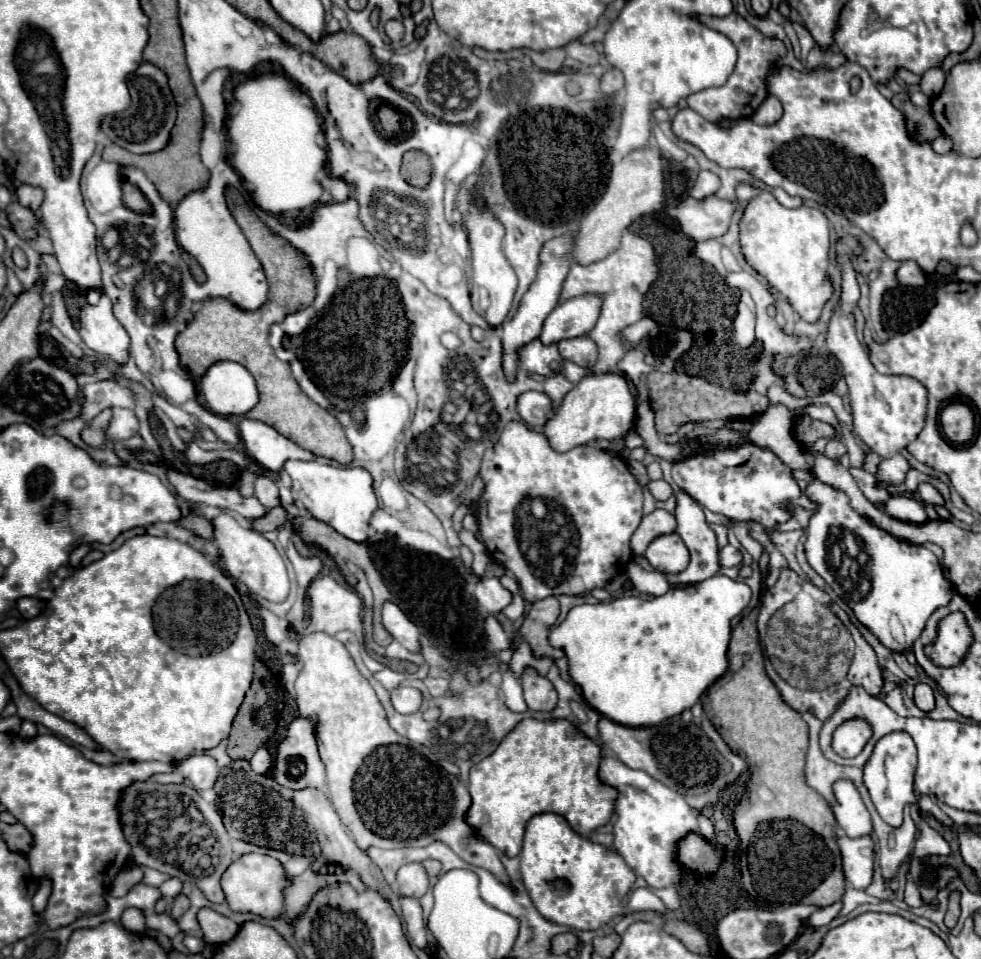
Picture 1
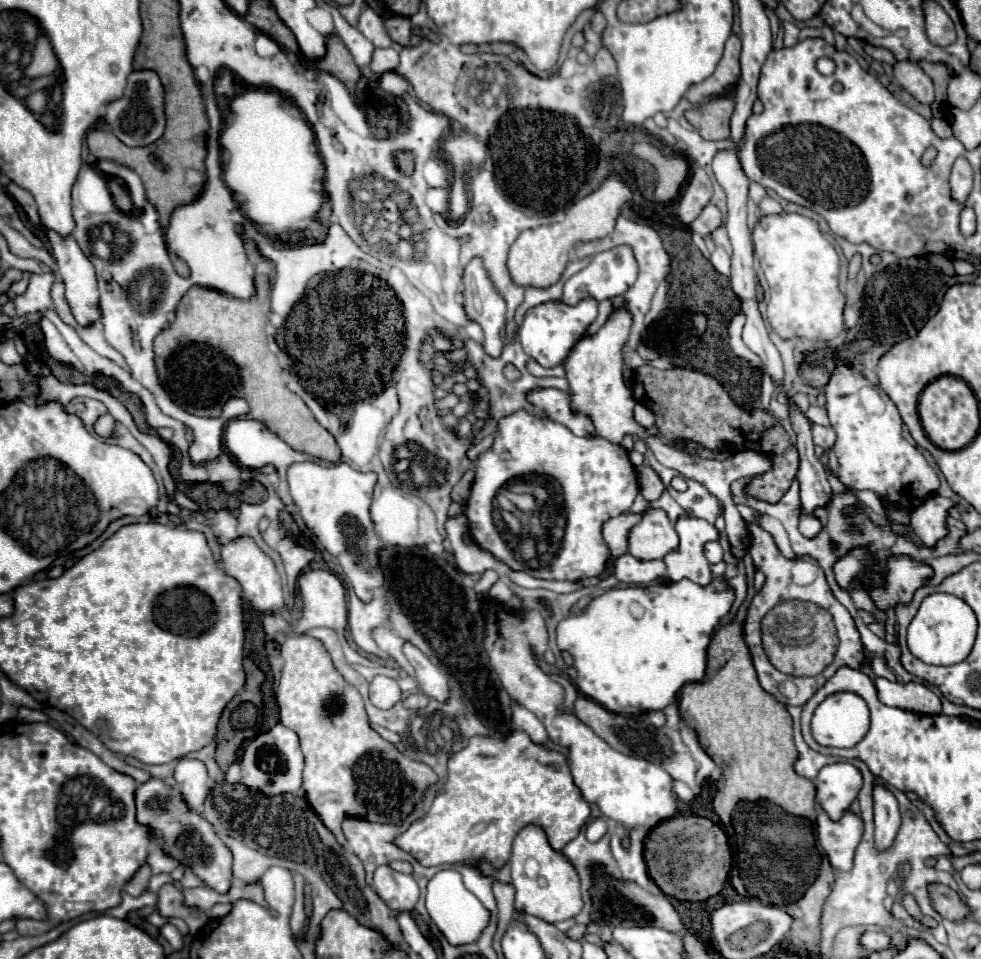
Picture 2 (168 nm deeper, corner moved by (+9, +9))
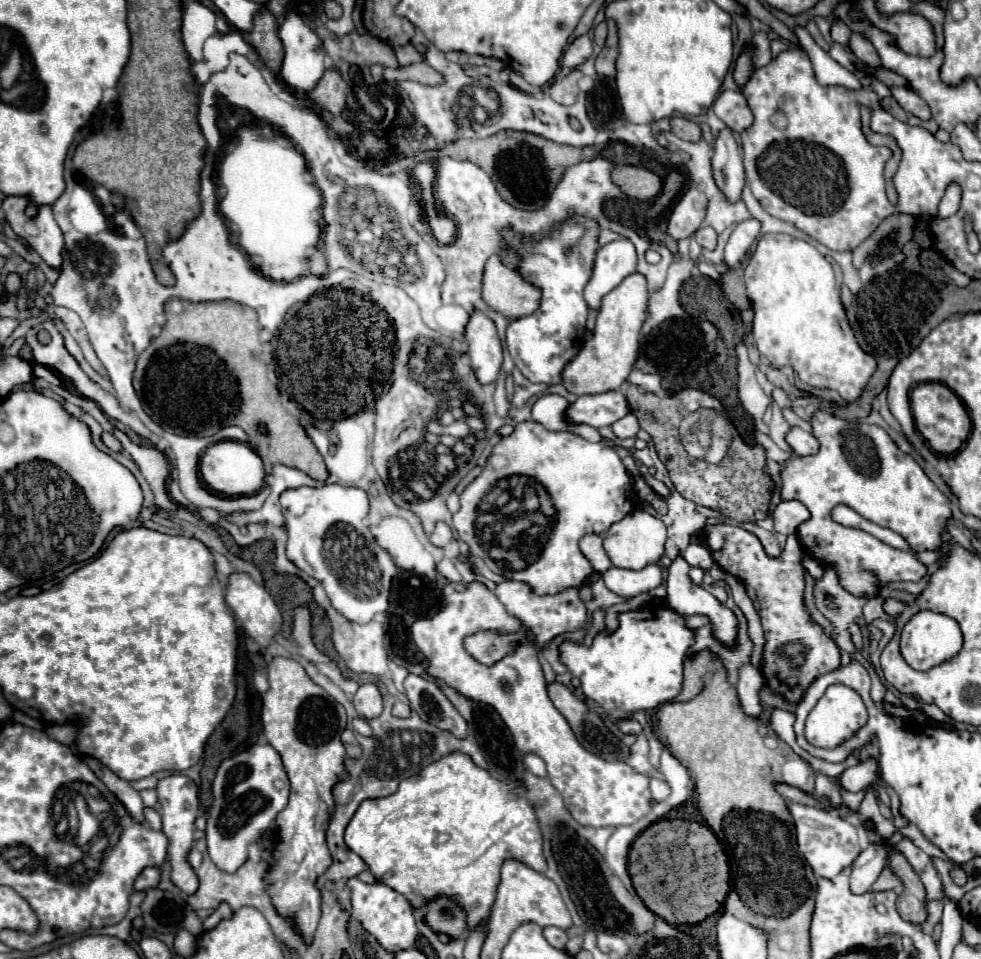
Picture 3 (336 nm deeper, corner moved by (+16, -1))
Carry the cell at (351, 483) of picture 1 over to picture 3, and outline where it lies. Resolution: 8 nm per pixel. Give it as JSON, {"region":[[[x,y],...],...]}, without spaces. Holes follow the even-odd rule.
{"region":[[[328,484],[322,488],[296,488],[286,490],[280,496],[282,512],[286,518],[286,530],[288,530],[288,544],[286,544],[286,556],[288,560],[304,570],[308,576],[316,578],[328,598],[330,604],[350,622],[366,624],[370,622],[378,612],[388,610],[388,596],[390,596],[390,584],[396,576],[396,566],[386,550],[382,550],[368,528],[368,496],[360,488],[344,488],[340,484]]]}

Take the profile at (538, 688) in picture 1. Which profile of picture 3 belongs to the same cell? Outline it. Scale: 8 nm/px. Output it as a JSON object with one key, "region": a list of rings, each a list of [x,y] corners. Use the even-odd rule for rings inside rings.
{"region":[[[474,580],[474,582],[466,584],[466,588],[462,592],[450,592],[446,596],[444,608],[438,614],[434,614],[432,618],[422,618],[412,624],[412,628],[410,628],[412,640],[418,646],[418,650],[424,654],[424,660],[428,664],[426,674],[436,680],[442,680],[446,686],[454,688],[458,694],[462,694],[464,698],[468,698],[472,702],[482,702],[486,706],[492,706],[498,712],[498,716],[504,720],[508,730],[512,732],[516,748],[522,754],[536,754],[546,762],[550,784],[560,792],[572,818],[576,822],[580,822],[582,826],[624,826],[624,824],[632,824],[632,822],[640,820],[644,814],[648,814],[648,806],[652,806],[648,778],[640,772],[634,772],[624,762],[602,760],[600,756],[590,754],[576,742],[576,736],[572,734],[572,728],[568,726],[566,718],[556,710],[556,706],[548,698],[548,692],[546,692],[548,684],[546,684],[542,668],[538,664],[538,650],[534,646],[520,644],[520,646],[516,646],[516,652],[512,656],[500,660],[496,666],[480,666],[474,658],[468,658],[468,654],[464,654],[464,646],[462,646],[462,638],[476,632],[476,630],[504,630],[504,632],[508,632],[508,630],[522,630],[522,626],[520,626],[518,618],[512,618],[504,610],[502,602],[496,598],[494,592],[490,592],[482,582]]]}

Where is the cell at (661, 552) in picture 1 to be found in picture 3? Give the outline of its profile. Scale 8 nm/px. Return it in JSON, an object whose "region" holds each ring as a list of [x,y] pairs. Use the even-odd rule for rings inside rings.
{"region":[[[636,510],[628,514],[620,522],[612,524],[604,534],[604,550],[610,562],[618,568],[628,568],[628,570],[642,570],[644,566],[658,562],[660,556],[664,554],[664,542],[666,542],[664,524],[644,510]]]}

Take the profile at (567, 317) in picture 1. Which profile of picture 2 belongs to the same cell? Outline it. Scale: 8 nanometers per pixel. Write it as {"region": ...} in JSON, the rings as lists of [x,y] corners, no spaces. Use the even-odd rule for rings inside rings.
{"region":[[[627,246],[611,248],[607,252],[597,254],[581,272],[577,272],[573,278],[569,278],[565,282],[561,302],[567,306],[575,306],[587,298],[601,302],[605,298],[613,298],[617,294],[623,294],[635,282],[635,278],[637,278],[637,264],[635,264],[635,258],[631,256],[631,248],[627,248]]]}

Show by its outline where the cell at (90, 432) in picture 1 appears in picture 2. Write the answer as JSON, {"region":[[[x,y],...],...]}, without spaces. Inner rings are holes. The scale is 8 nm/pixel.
{"region":[[[103,414],[103,416],[97,418],[97,422],[93,424],[93,428],[95,428],[97,436],[101,436],[101,438],[109,438],[109,436],[113,436],[115,420],[113,420],[111,414]]]}

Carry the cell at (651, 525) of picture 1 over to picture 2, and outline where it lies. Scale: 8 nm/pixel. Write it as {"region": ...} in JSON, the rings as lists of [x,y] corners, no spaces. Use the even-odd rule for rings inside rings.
{"region":[[[643,512],[639,514],[621,514],[615,516],[611,520],[607,520],[607,524],[603,526],[603,538],[611,550],[611,556],[623,556],[627,552],[627,542],[629,542],[629,532],[635,524],[639,524]]]}

